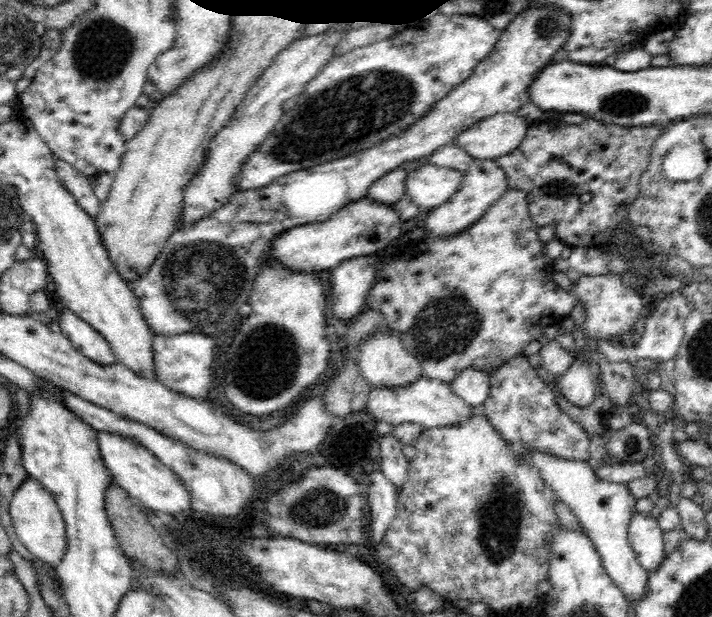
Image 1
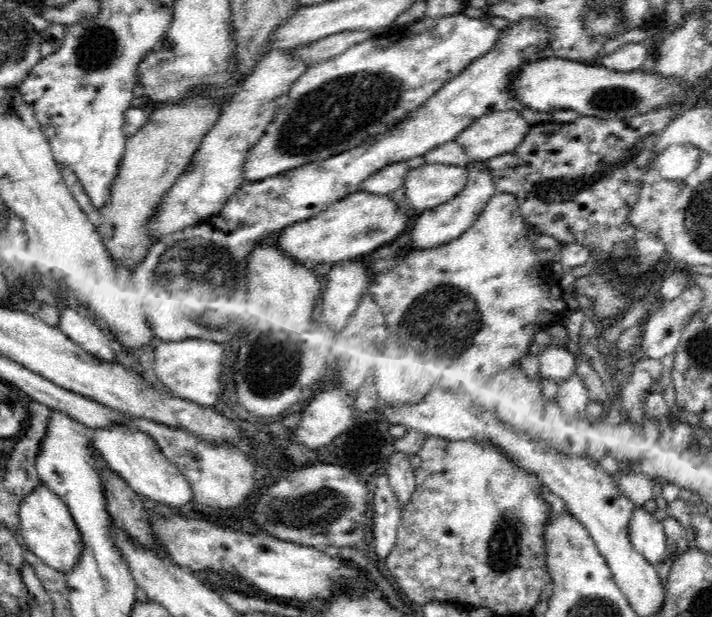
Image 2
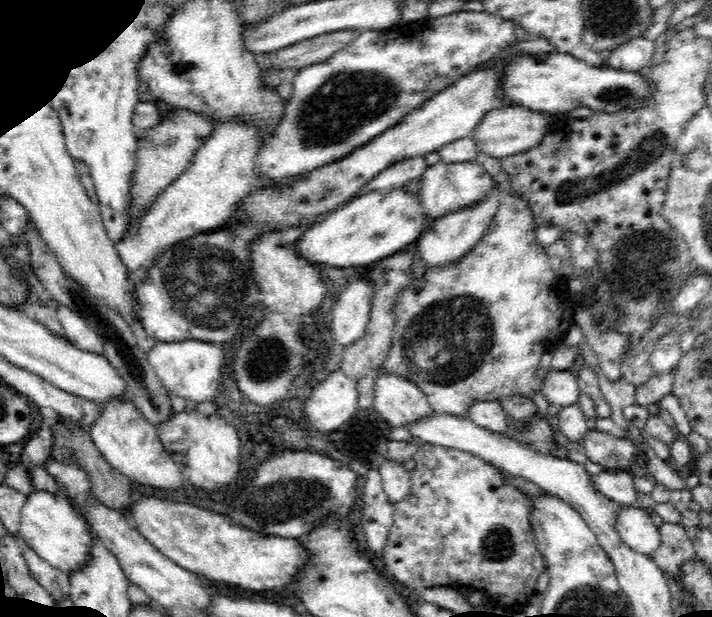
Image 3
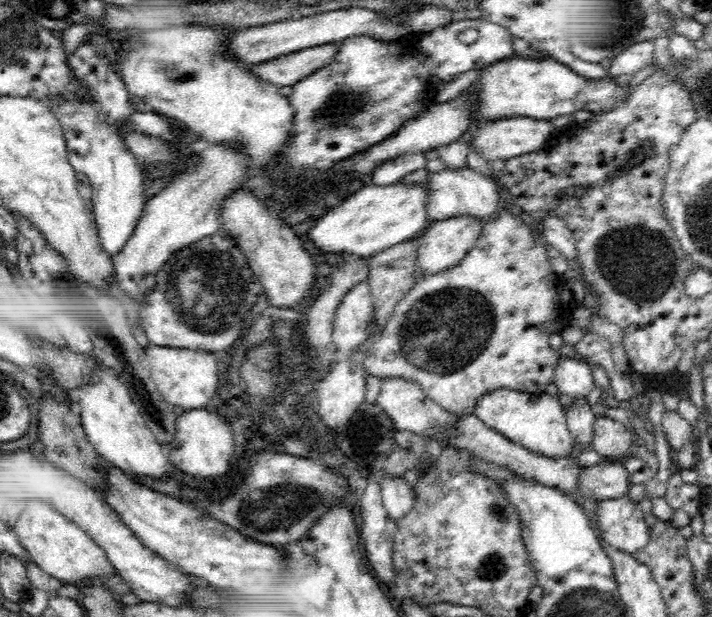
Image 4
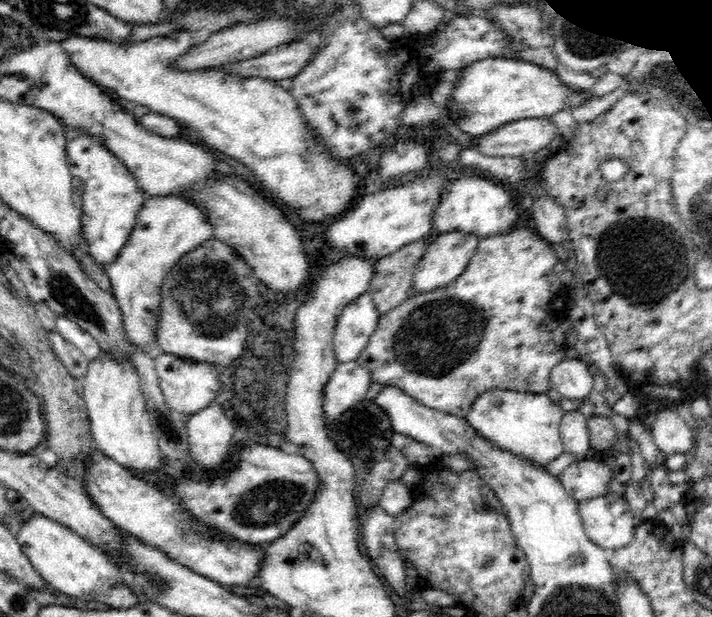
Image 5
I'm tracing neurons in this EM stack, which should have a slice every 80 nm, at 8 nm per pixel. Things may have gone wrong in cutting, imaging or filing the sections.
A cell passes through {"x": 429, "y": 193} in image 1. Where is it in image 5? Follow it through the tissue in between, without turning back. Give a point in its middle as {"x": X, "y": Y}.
{"x": 474, "y": 204}

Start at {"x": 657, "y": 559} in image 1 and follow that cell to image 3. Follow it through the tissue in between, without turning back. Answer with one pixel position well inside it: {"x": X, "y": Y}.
{"x": 638, "y": 533}

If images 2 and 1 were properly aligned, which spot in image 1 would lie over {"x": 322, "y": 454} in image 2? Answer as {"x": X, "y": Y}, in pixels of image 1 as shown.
{"x": 315, "y": 452}

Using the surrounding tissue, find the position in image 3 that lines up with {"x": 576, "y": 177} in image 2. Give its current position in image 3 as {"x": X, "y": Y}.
{"x": 594, "y": 175}

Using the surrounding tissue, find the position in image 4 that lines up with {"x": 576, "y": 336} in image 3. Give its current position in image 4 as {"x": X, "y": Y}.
{"x": 580, "y": 323}

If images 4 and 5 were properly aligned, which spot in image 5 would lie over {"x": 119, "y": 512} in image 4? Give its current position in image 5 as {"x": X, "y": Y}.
{"x": 116, "y": 518}

